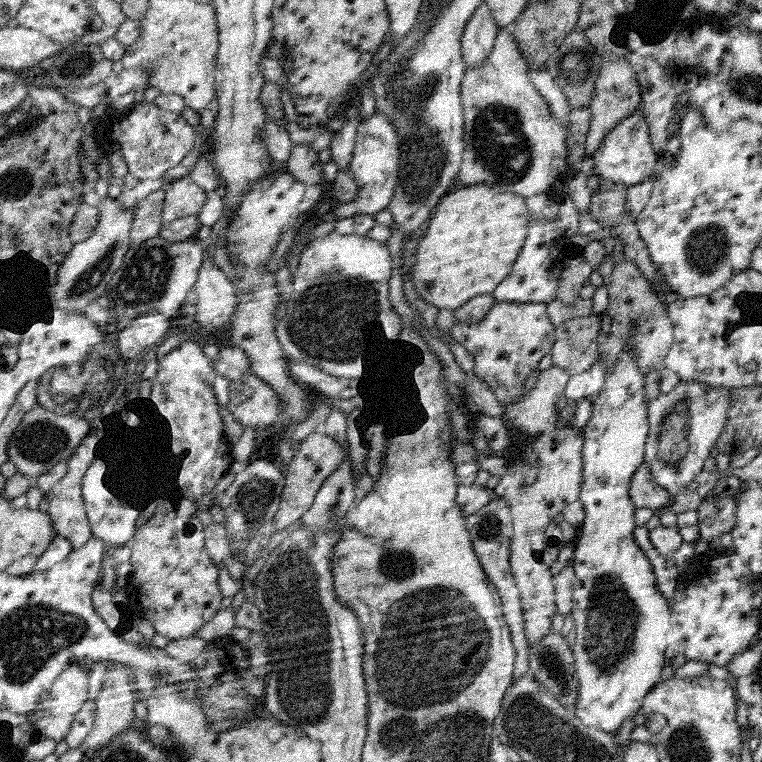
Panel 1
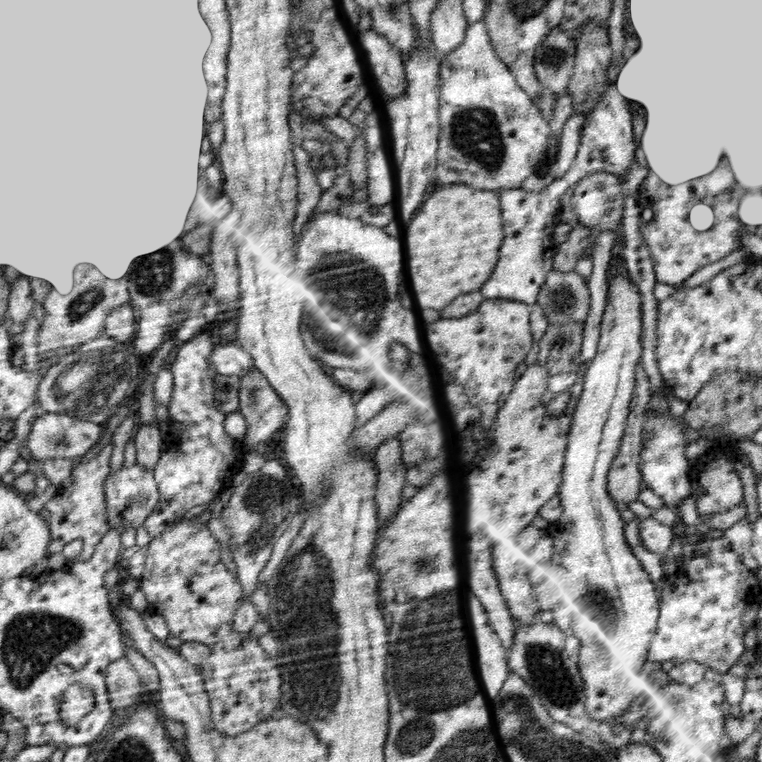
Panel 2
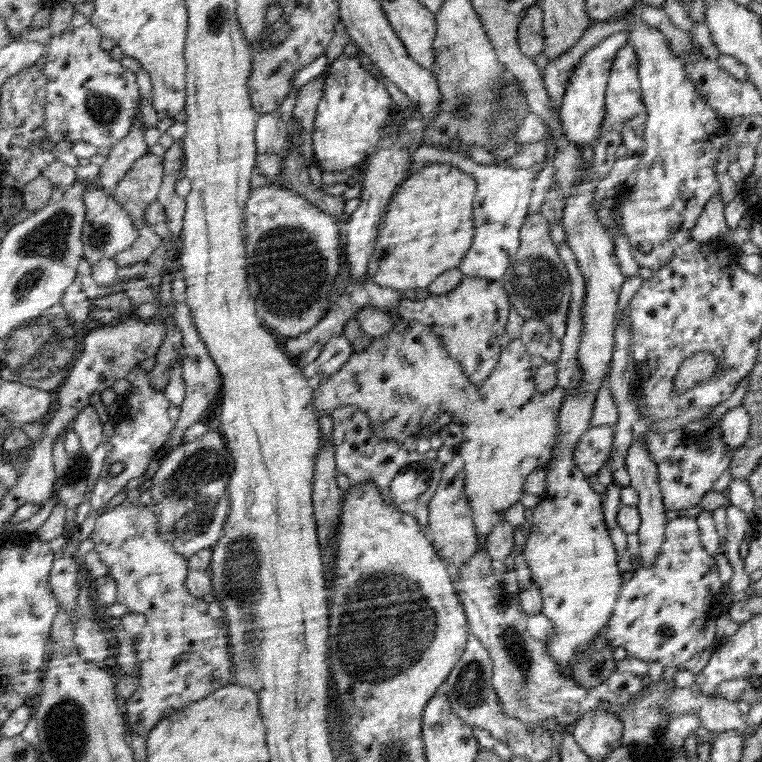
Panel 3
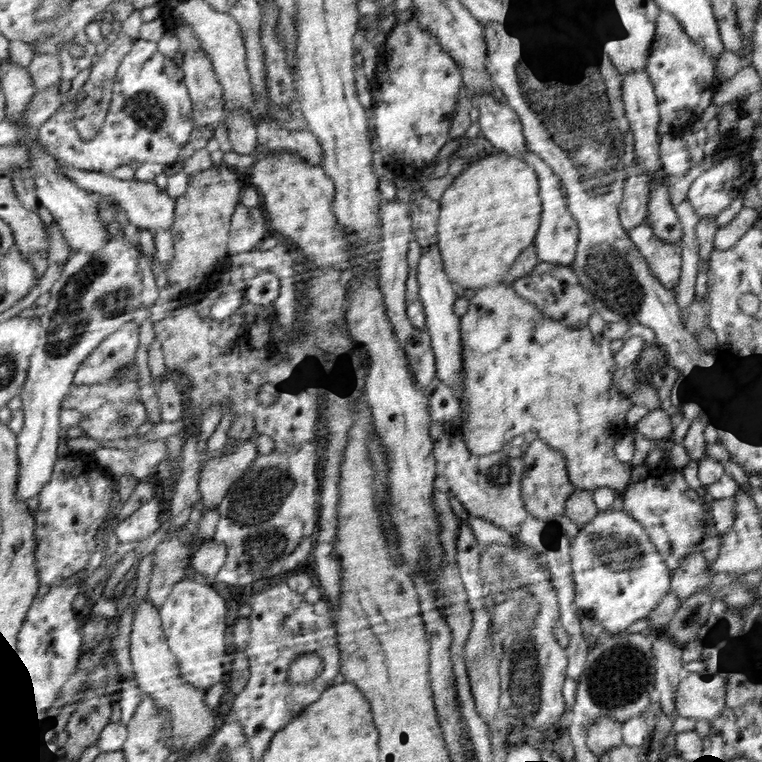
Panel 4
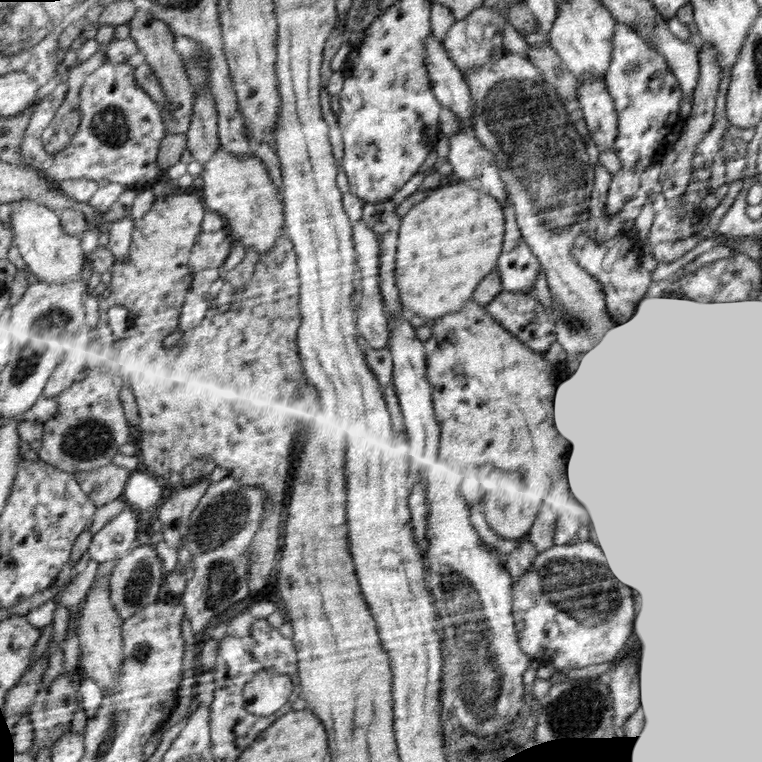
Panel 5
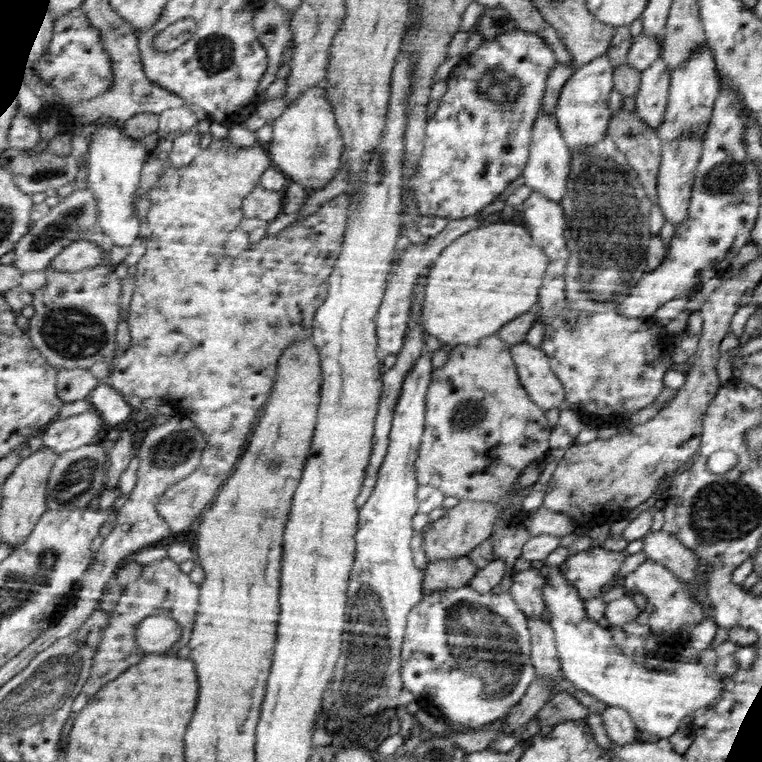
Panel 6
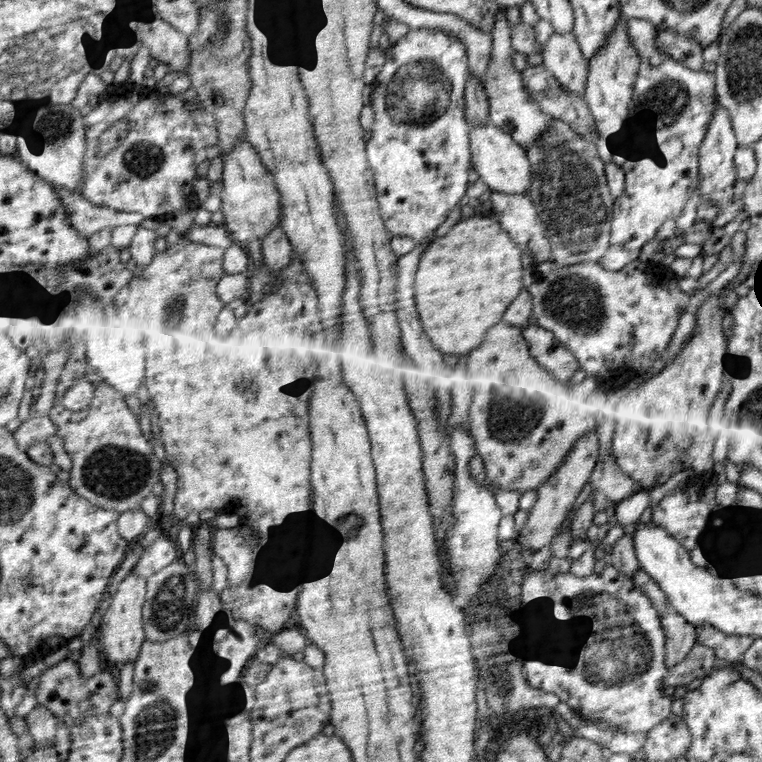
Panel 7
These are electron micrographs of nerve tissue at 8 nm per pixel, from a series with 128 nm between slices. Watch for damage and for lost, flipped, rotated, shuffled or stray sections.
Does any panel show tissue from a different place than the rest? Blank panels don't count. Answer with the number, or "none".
none

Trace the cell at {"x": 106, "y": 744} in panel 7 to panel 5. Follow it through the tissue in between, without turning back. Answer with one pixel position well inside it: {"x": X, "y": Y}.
{"x": 68, "y": 754}

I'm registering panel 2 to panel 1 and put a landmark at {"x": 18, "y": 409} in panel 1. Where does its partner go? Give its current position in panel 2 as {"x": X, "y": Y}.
{"x": 29, "y": 411}

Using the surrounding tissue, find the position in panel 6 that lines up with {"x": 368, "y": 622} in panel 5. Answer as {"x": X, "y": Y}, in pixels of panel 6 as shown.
{"x": 276, "y": 601}

